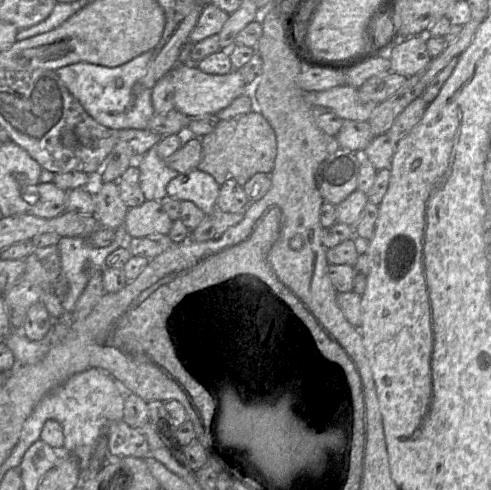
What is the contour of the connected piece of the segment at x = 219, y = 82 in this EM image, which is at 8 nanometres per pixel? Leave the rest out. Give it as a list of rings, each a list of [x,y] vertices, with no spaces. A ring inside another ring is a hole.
[[[178,63],[169,73],[174,84],[175,108],[188,117],[216,114],[242,95],[246,84],[237,69],[228,74],[217,75],[205,73],[195,64]]]

